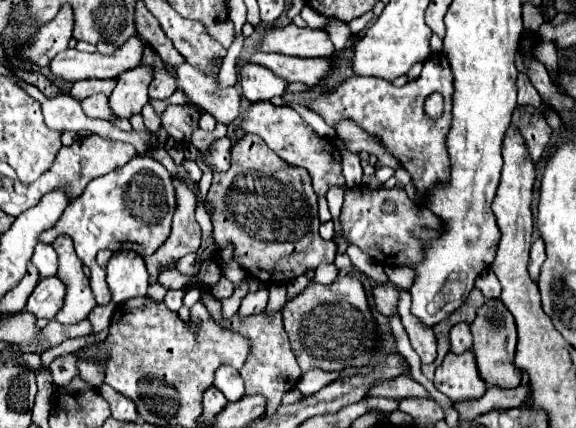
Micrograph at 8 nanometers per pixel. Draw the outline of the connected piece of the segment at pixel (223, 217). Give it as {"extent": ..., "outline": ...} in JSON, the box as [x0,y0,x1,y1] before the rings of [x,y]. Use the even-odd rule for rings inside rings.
{"extent":[206,135,334,283],"outline":[[[246,135],[234,145],[232,167],[226,173],[214,173],[206,201],[214,203],[212,225],[218,247],[232,243],[236,247],[234,259],[240,267],[262,283],[286,283],[322,263],[334,263],[334,241],[314,247],[314,239],[320,239],[320,219],[318,197],[308,171],[300,167],[300,177],[294,179],[290,165],[258,135]],[[304,253],[306,257],[302,261],[292,259]]]}

